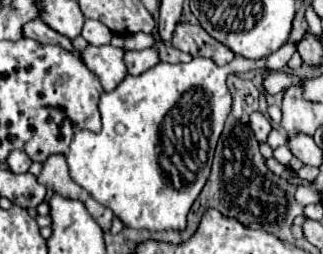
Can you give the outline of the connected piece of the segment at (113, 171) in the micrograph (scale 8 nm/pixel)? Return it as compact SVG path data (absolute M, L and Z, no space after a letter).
M285 44L265 60L249 60L235 55L235 60L227 66L217 66L209 58L193 58L187 64L159 62L139 76L127 76L113 92L105 92L99 100L103 130L99 134L79 130L73 136L71 150L67 154L71 178L99 204L111 208L125 226L147 230L183 230L187 224L187 212L209 178L215 144L231 110L231 94L225 84L227 74L247 72L259 66L281 70L293 52L295 46Z

